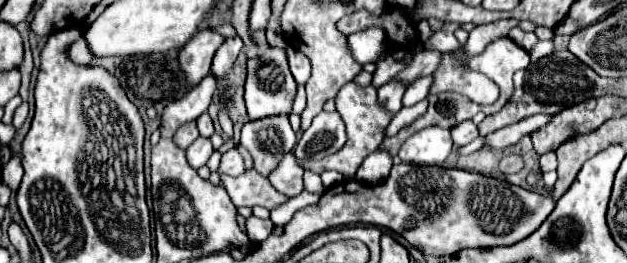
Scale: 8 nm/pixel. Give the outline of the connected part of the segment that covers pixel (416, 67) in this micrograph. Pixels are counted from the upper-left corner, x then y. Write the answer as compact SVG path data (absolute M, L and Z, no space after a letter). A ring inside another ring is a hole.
M423 49L421 53L417 53L417 55L413 57L413 63L411 63L405 71L401 71L401 73L397 75L397 79L401 79L403 83L409 85L409 83L413 83L417 77L431 75L431 73L439 67L441 59L443 59L443 53L441 53L441 51Z

